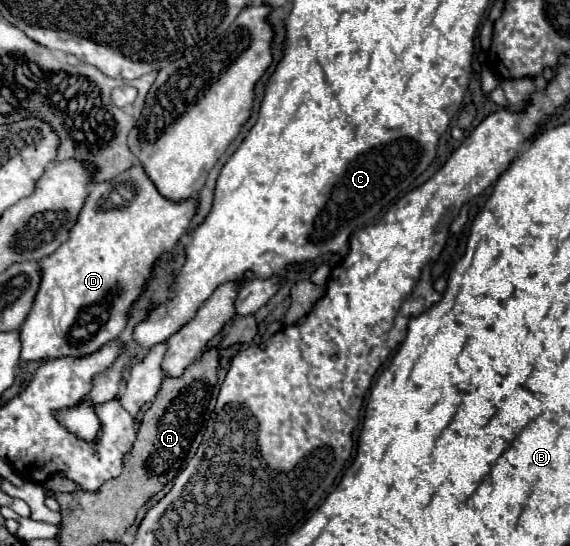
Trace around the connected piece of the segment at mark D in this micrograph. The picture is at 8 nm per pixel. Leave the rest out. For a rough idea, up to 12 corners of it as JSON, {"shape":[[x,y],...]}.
{"shape":[[141,164],[41,260],[21,360],[115,340],[197,198]]}

